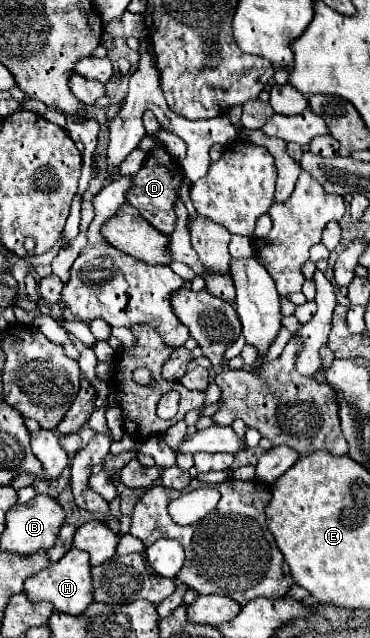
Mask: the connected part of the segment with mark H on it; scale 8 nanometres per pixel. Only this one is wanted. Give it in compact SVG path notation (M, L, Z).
M70 549L58 563L48 565L38 575L32 575L24 581L24 593L30 603L48 601L54 605L56 611L68 613L68 615L82 615L86 607L92 603L92 591L90 591L90 563L88 555L78 549Z

